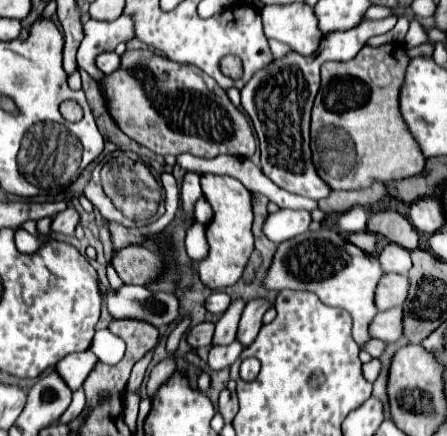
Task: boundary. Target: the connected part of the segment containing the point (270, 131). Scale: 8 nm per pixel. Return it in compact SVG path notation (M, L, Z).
M396 16L382 20L366 20L352 30L326 34L318 52L312 54L310 60L308 56L292 52L286 58L272 62L272 68L268 66L268 70L254 74L244 86L244 90L240 92L242 108L250 116L260 140L262 170L276 186L312 200L322 200L330 196L332 188L318 176L310 150L310 110L312 98L320 88L320 66L326 60L352 60L372 36L390 32L394 24Z

